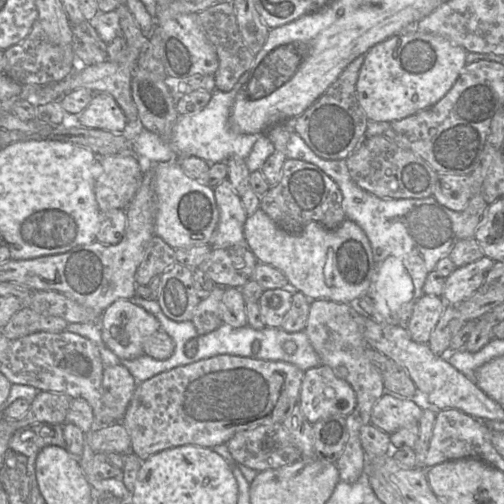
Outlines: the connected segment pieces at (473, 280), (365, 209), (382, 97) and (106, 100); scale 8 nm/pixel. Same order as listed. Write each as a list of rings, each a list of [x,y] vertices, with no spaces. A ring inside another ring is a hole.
[[[484,255],[470,264],[456,267],[445,279],[441,297],[447,305],[455,306],[471,297],[480,288],[494,263]]]
[[[296,132],[287,144],[288,159],[312,163],[330,176],[341,190],[342,208],[347,219],[365,232],[373,253],[374,277],[369,292],[383,322],[398,320],[406,326],[414,304],[423,295],[427,275],[457,241],[461,212],[440,204],[433,196],[422,199],[382,199],[360,188],[351,178],[345,159],[327,160],[316,155]]]
[[[414,28],[395,34],[371,47],[365,54],[356,83],[357,99],[368,120],[394,122],[437,103],[453,86],[466,66],[467,51],[447,38],[421,33]]]
[[[98,92],[79,114],[79,121],[83,127],[121,133],[128,120],[112,95]]]

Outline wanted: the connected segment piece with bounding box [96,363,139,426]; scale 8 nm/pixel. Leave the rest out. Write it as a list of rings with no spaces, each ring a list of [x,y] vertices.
[[[123,363],[105,367],[102,376],[102,421],[96,426],[121,422],[138,384]]]

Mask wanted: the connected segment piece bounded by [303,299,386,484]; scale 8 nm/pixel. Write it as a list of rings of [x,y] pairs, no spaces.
[[[317,299],[311,301],[308,320],[303,330],[318,354],[321,364],[330,367],[336,376],[347,381],[355,391],[355,408],[346,416],[348,439],[339,459],[335,462],[340,480],[349,484],[356,482],[367,470],[368,459],[361,445],[360,429],[371,423],[371,410],[386,392],[382,373],[369,362],[366,356],[368,348],[364,337],[366,318],[369,317],[361,313],[355,304]]]

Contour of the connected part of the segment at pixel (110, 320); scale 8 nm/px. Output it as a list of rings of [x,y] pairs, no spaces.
[[[118,299],[109,305],[99,320],[105,345],[121,360],[144,354],[144,340],[160,330],[158,319],[130,299]]]

